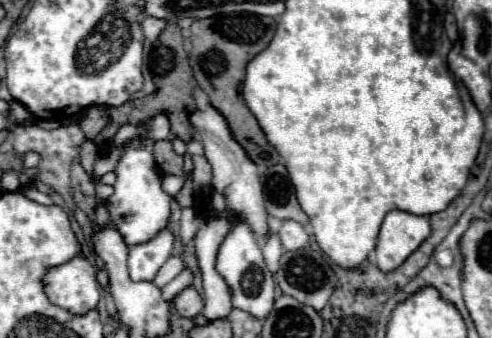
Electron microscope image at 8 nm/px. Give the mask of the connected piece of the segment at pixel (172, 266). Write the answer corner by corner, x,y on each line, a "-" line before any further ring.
172,255
172,257
164,263
164,267
158,271
158,275
156,275
154,283
156,283
158,287
164,287
166,283
170,283
170,281
172,281
180,271
182,271
182,267
184,267
182,259
180,259
180,257
176,257
176,255

